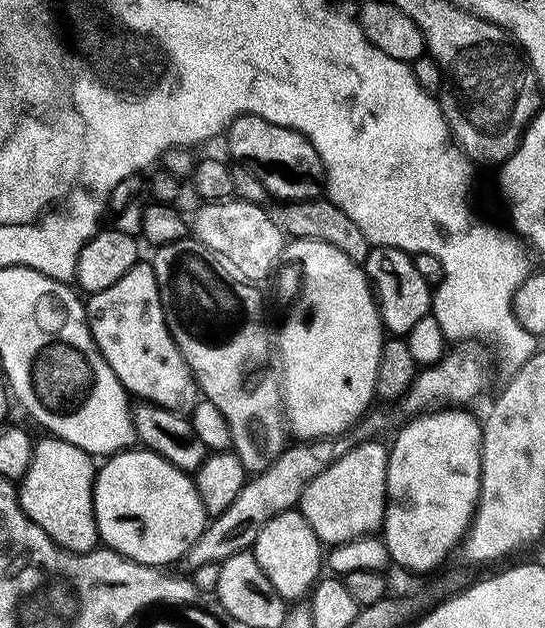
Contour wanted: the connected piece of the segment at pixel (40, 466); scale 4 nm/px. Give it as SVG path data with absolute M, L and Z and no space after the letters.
M54 437L44 438L38 438L34 442L31 463L27 465L25 475L19 481L21 508L25 516L31 521L35 521L35 525L39 525L39 529L43 529L43 533L47 533L47 537L51 537L51 541L55 541L62 549L75 553L87 553L94 550L99 543L95 509L93 508L94 456L65 440Z

